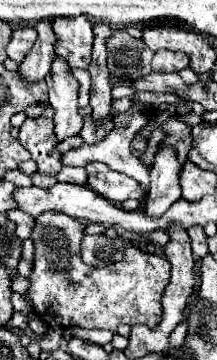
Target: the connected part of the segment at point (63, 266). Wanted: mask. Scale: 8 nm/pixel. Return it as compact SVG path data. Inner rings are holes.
M45 212L37 218L31 234L35 242L35 264L29 276L31 288L25 294L27 302L31 302L47 326L81 326L111 332L117 332L119 324L147 324L155 328L161 312L159 296L163 296L171 272L169 260L129 248L121 262L95 268L79 260L79 230L83 230L79 220L59 216L57 212Z

